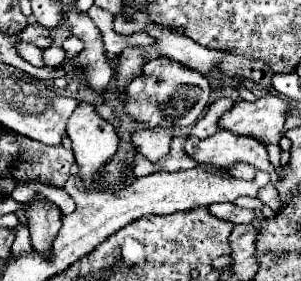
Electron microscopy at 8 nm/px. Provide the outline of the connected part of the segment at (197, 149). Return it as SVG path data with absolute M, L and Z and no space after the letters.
M218 131L206 139L190 135L190 137L186 137L184 151L194 161L208 163L208 165L214 165L220 169L232 167L240 161L250 163L258 170L268 171L272 178L271 183L274 186L278 184L279 177L268 161L266 147L252 137L236 137L230 131Z

